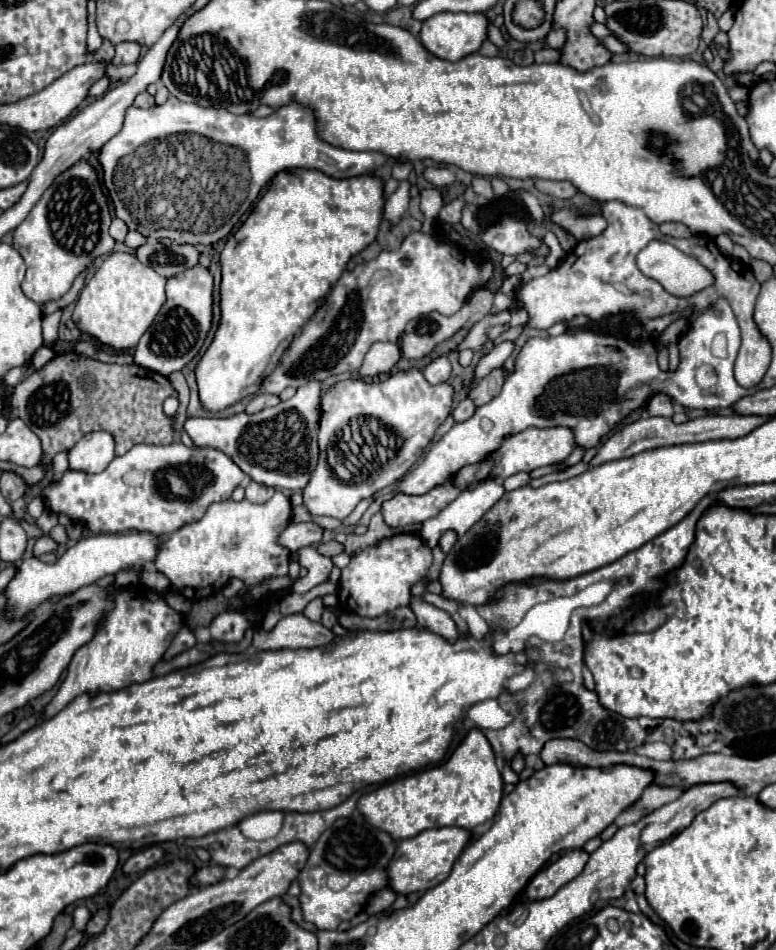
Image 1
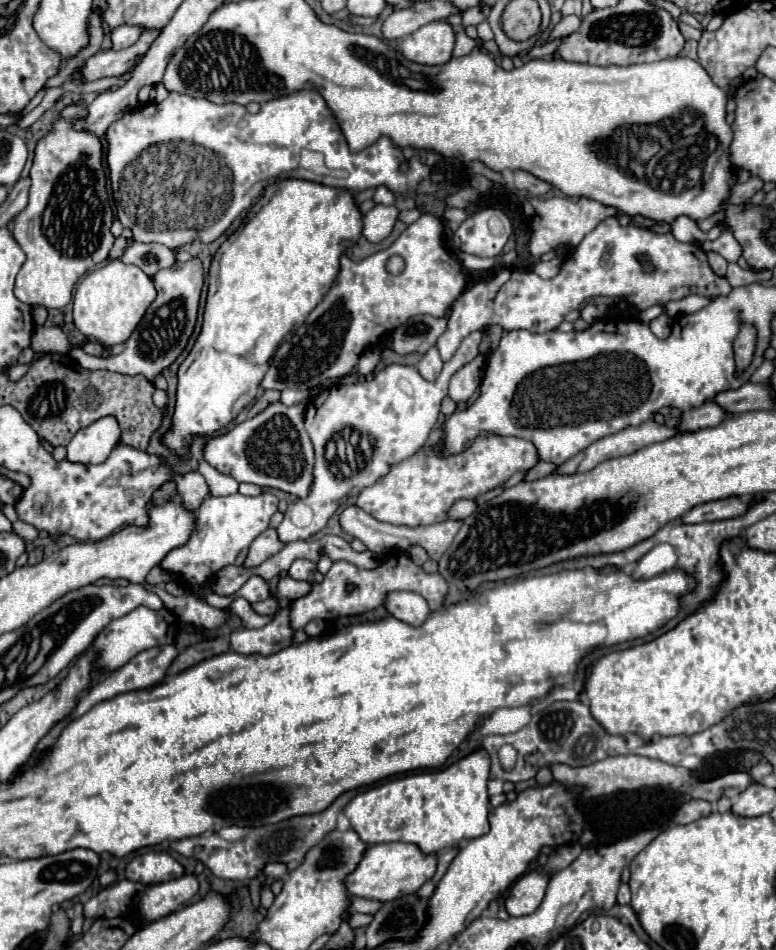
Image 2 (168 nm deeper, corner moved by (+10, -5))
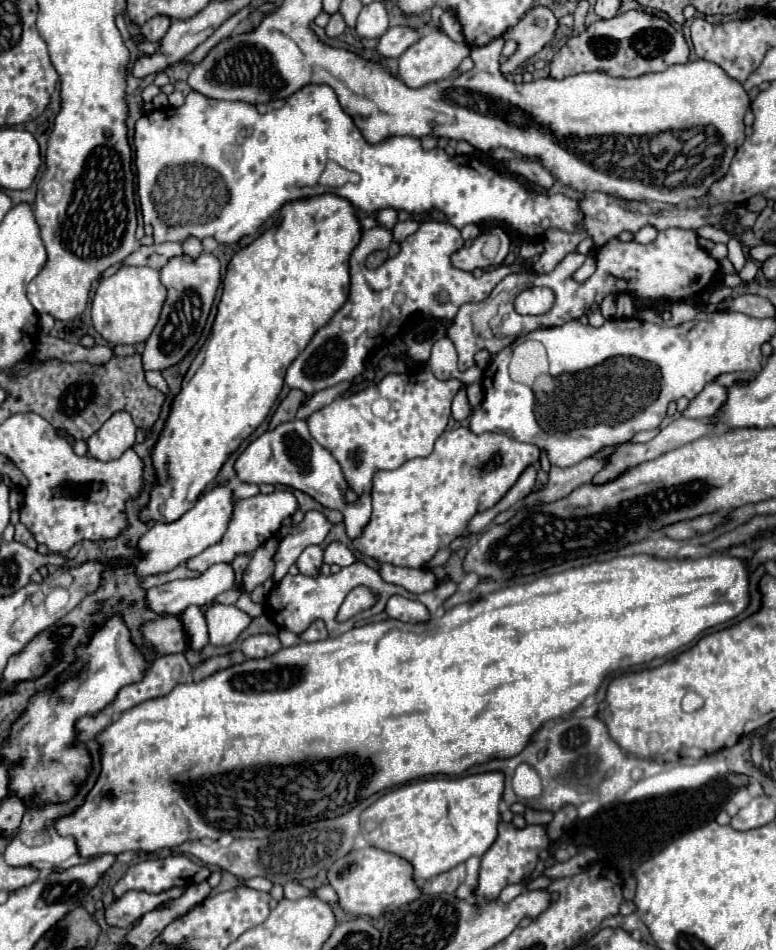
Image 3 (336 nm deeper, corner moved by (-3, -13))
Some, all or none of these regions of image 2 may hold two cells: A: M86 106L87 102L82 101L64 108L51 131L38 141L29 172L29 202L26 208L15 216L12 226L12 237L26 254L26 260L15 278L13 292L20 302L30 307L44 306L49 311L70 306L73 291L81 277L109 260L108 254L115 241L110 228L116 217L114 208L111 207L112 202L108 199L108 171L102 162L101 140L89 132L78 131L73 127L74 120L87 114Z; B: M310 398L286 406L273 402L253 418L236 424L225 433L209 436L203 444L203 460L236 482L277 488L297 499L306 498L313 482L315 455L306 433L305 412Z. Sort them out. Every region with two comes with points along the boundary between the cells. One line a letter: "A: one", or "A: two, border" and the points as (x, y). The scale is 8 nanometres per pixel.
A: one
B: one

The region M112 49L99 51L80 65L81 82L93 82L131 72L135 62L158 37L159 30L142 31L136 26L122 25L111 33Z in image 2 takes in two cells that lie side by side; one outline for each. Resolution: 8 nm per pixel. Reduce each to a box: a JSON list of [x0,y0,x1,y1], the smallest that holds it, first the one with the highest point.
[[111,25,142,51],[80,30,159,82]]

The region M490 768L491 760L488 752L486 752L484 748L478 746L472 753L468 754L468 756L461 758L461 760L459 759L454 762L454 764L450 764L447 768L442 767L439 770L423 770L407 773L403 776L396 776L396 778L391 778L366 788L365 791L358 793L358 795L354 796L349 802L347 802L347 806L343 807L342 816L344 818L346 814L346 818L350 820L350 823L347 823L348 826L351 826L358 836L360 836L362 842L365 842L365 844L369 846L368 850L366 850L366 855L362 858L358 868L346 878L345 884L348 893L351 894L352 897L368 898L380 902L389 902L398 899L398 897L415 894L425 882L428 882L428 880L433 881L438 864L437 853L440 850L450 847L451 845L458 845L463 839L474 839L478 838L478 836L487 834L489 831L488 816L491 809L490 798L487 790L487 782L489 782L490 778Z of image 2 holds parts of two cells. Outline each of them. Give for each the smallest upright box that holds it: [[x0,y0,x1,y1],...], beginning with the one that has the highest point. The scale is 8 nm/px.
[[342,747,491,854],[345,842,437,902]]

